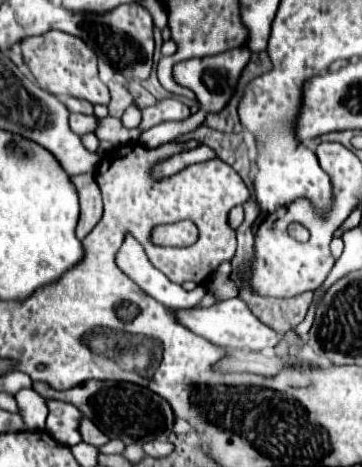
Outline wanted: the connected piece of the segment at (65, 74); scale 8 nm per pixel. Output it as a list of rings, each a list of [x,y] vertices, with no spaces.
[[[52,30],[42,36],[26,38],[22,40],[22,54],[24,62],[30,66],[36,82],[56,96],[74,96],[88,100],[92,104],[108,104],[110,92],[108,86],[98,78],[98,66],[96,66],[96,54],[94,50],[82,40],[72,34]]]

